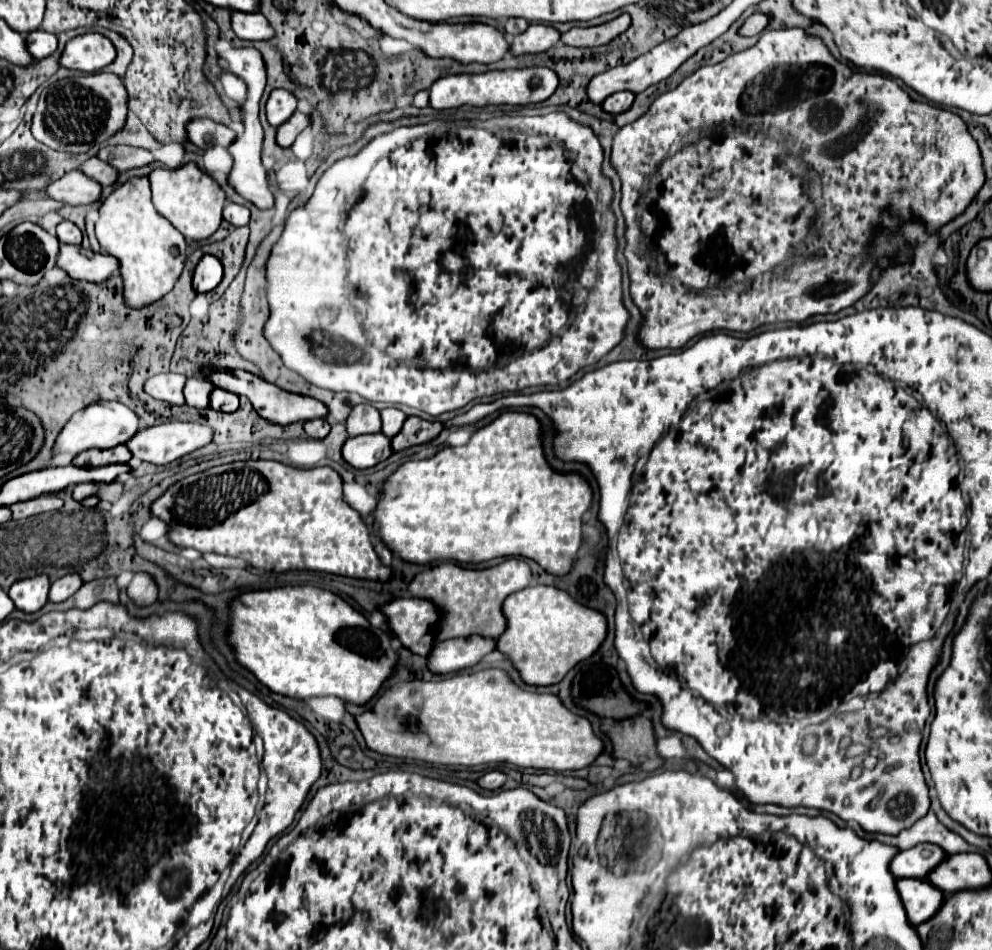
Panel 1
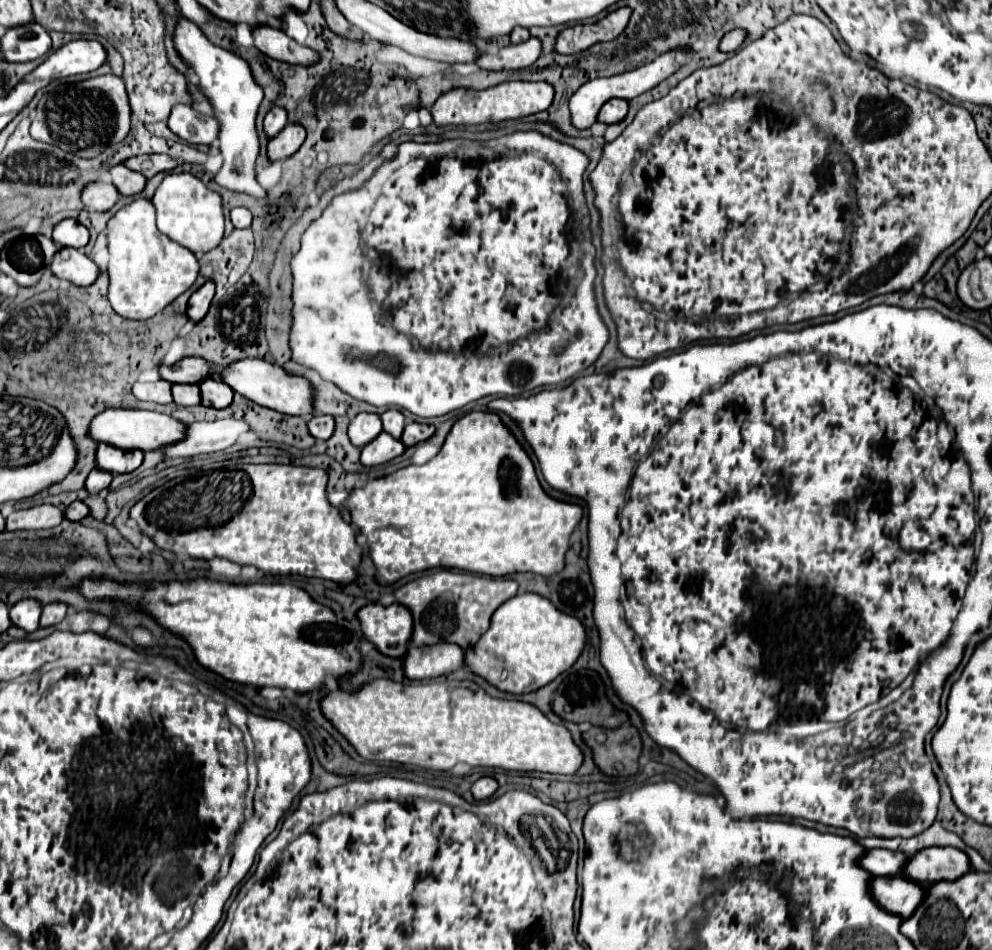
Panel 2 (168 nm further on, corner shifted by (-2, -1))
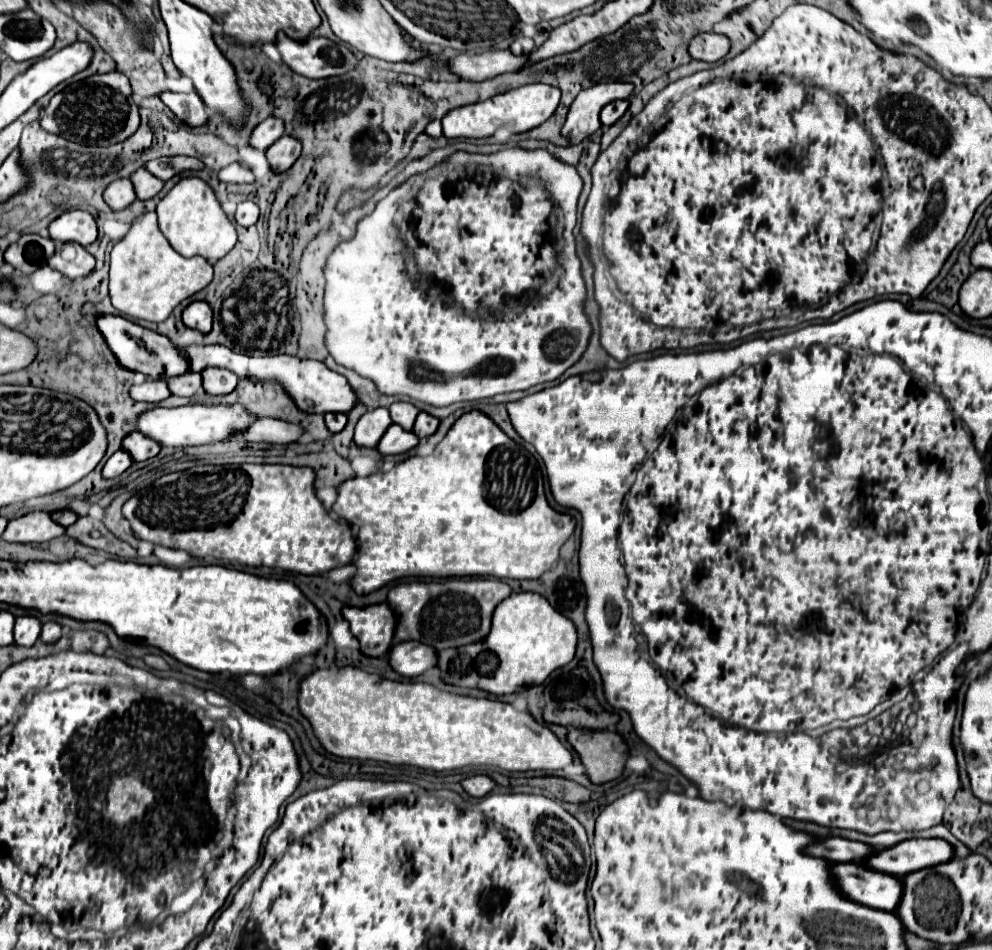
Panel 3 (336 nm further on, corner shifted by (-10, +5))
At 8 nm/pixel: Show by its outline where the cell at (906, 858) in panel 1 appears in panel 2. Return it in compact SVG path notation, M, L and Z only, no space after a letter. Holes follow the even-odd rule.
M864 850L864 854L858 860L858 866L862 866L872 876L896 876L902 872L902 866L906 864L908 856L902 852L890 852L890 850Z

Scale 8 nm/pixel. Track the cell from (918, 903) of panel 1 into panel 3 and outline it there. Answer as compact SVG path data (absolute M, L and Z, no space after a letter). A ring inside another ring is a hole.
M836 864L836 880L844 888L844 896L854 898L858 904L894 912L902 900L904 884L900 878L868 868L866 864Z

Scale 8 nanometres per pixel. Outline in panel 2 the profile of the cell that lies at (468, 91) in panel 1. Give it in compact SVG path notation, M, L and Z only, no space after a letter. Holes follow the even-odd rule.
M502 82L488 90L464 90L456 88L442 94L430 108L436 126L478 126L478 124L498 124L504 120L518 120L536 112L546 110L552 104L554 88L546 82Z

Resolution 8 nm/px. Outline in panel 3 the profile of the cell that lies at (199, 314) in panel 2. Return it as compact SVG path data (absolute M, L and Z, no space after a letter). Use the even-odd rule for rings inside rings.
M196 300L186 306L182 320L188 328L196 328L202 334L208 334L212 328L212 308L204 300Z

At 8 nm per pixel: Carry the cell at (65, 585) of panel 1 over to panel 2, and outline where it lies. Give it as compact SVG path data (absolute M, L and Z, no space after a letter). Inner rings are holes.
M50 604L44 606L42 610L42 620L40 620L40 628L48 628L48 626L56 626L64 620L68 606L66 604Z

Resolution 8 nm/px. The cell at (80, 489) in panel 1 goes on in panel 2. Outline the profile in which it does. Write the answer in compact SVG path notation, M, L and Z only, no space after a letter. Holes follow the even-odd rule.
M94 468L94 470L90 472L88 480L86 480L86 490L88 490L90 494L92 494L92 492L100 492L100 490L104 490L104 488L110 486L112 478L114 478L112 472L104 472L104 470L96 470L96 468Z

